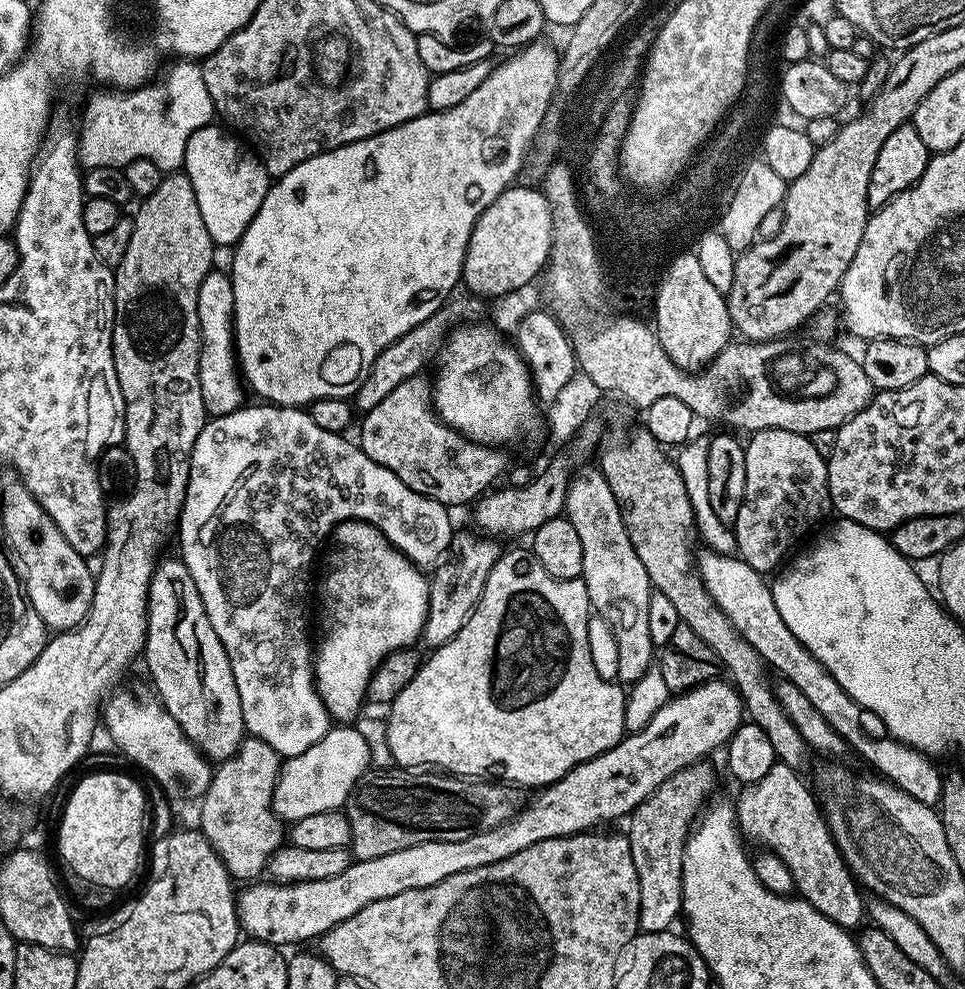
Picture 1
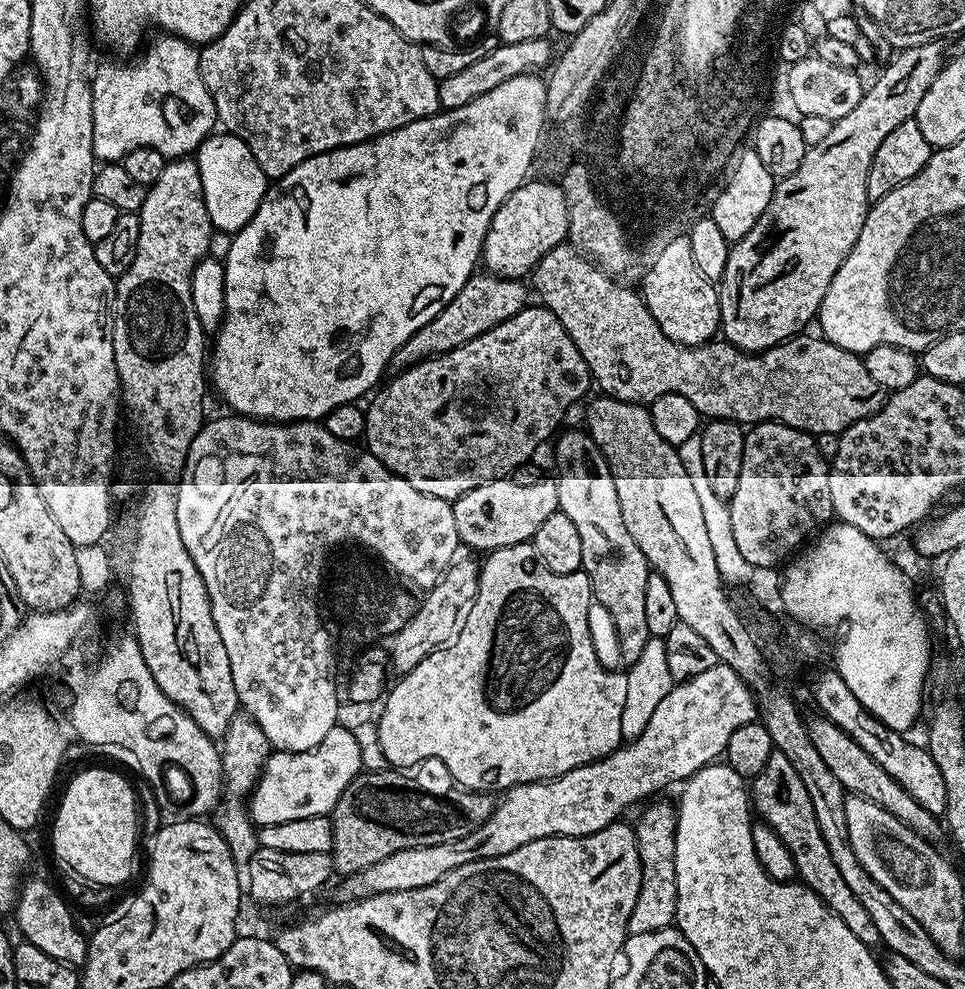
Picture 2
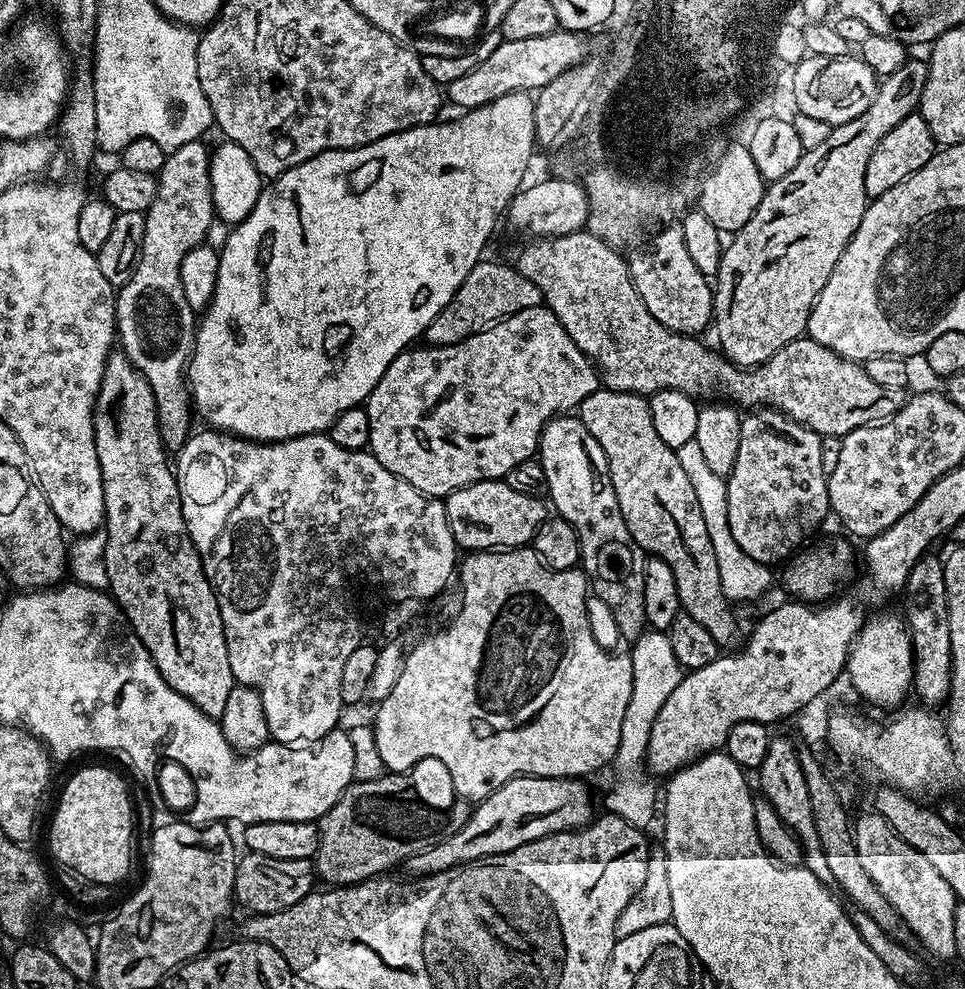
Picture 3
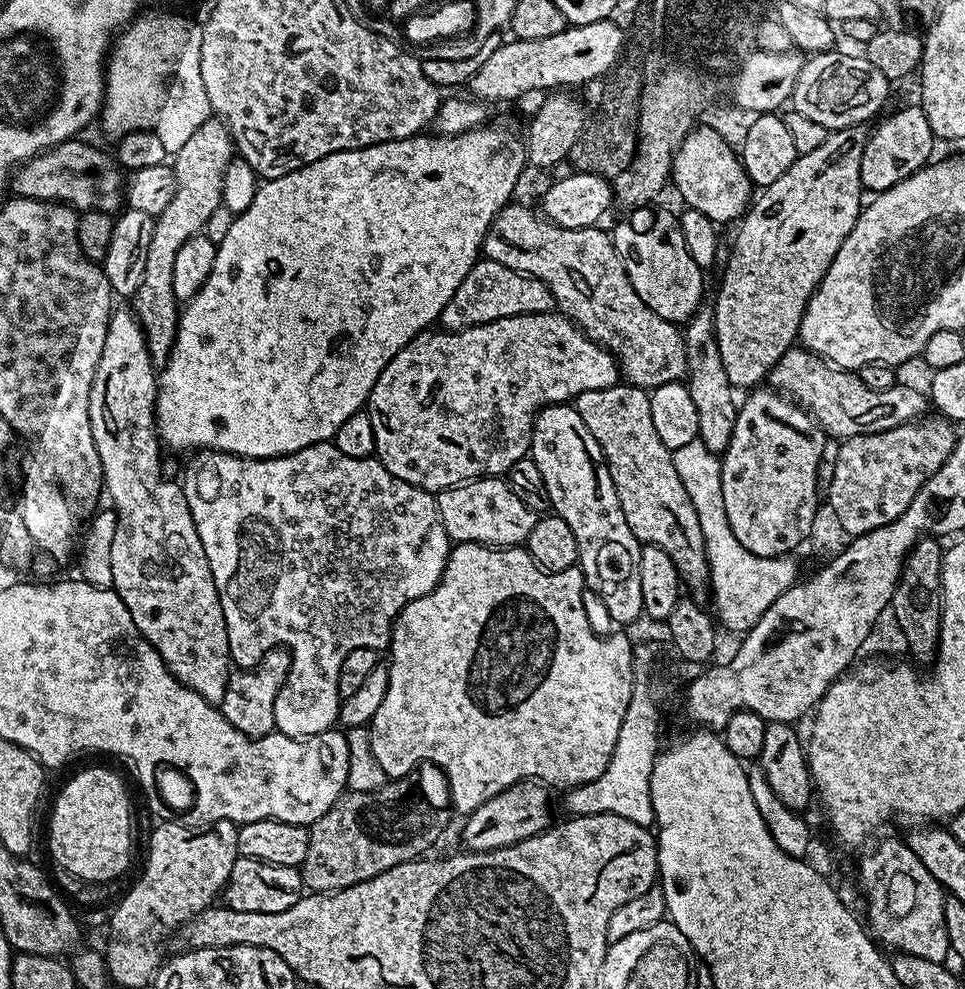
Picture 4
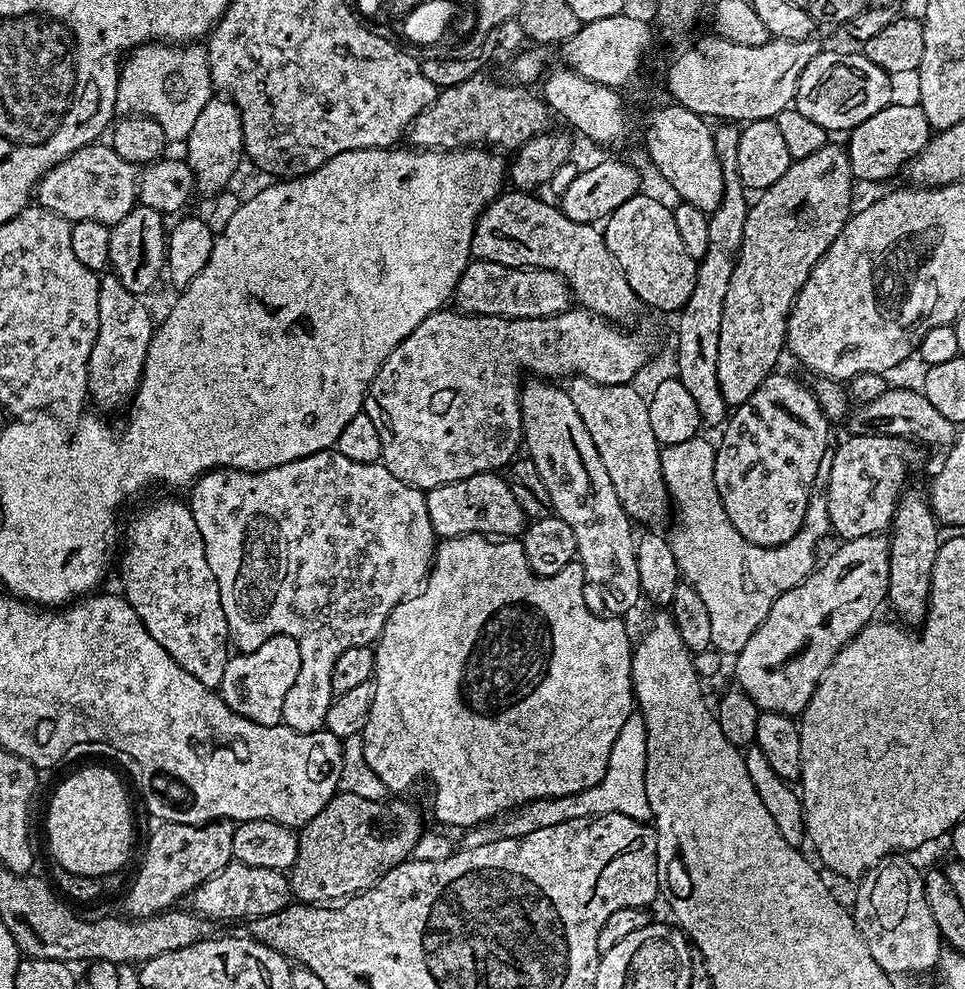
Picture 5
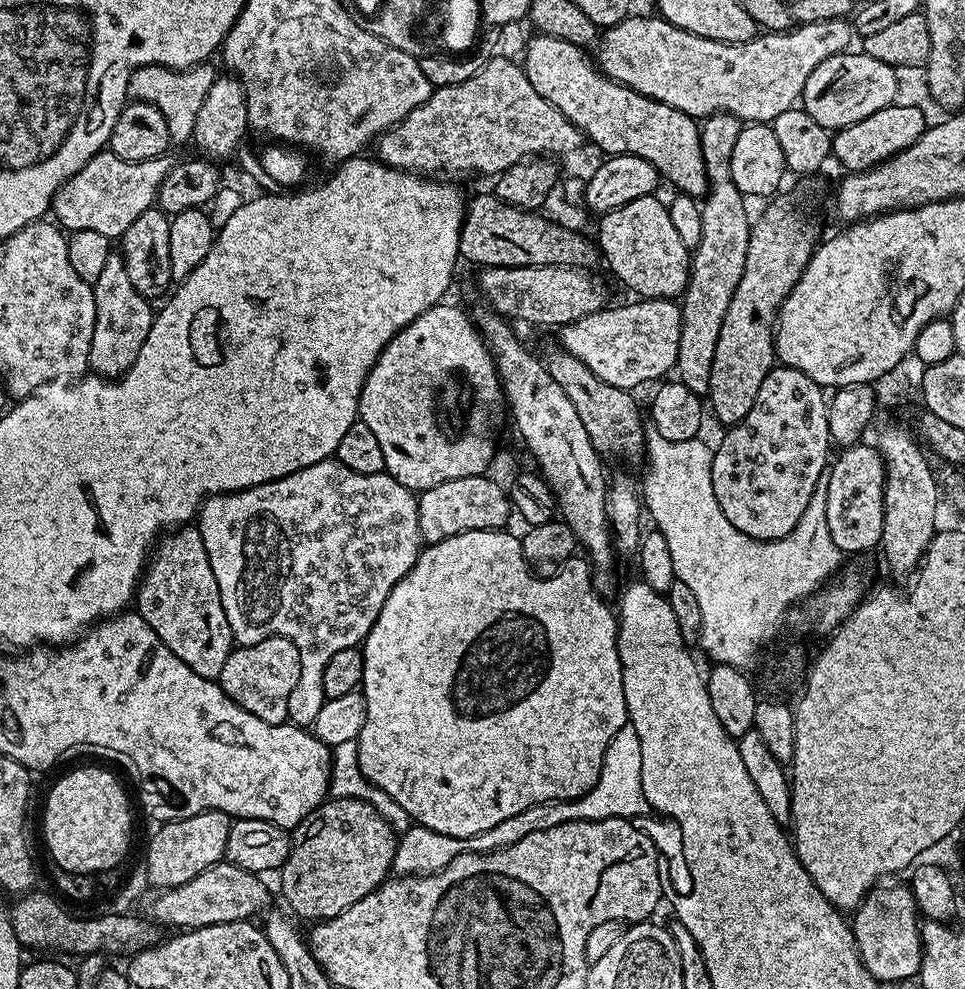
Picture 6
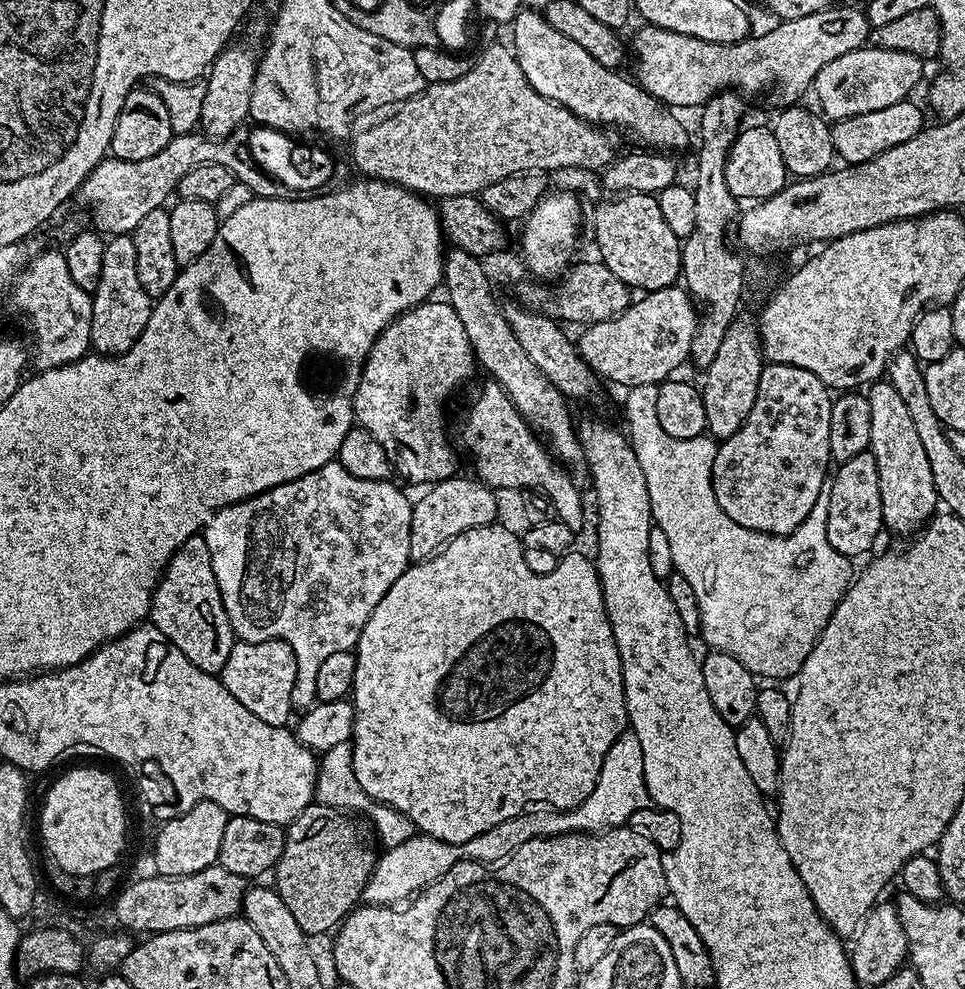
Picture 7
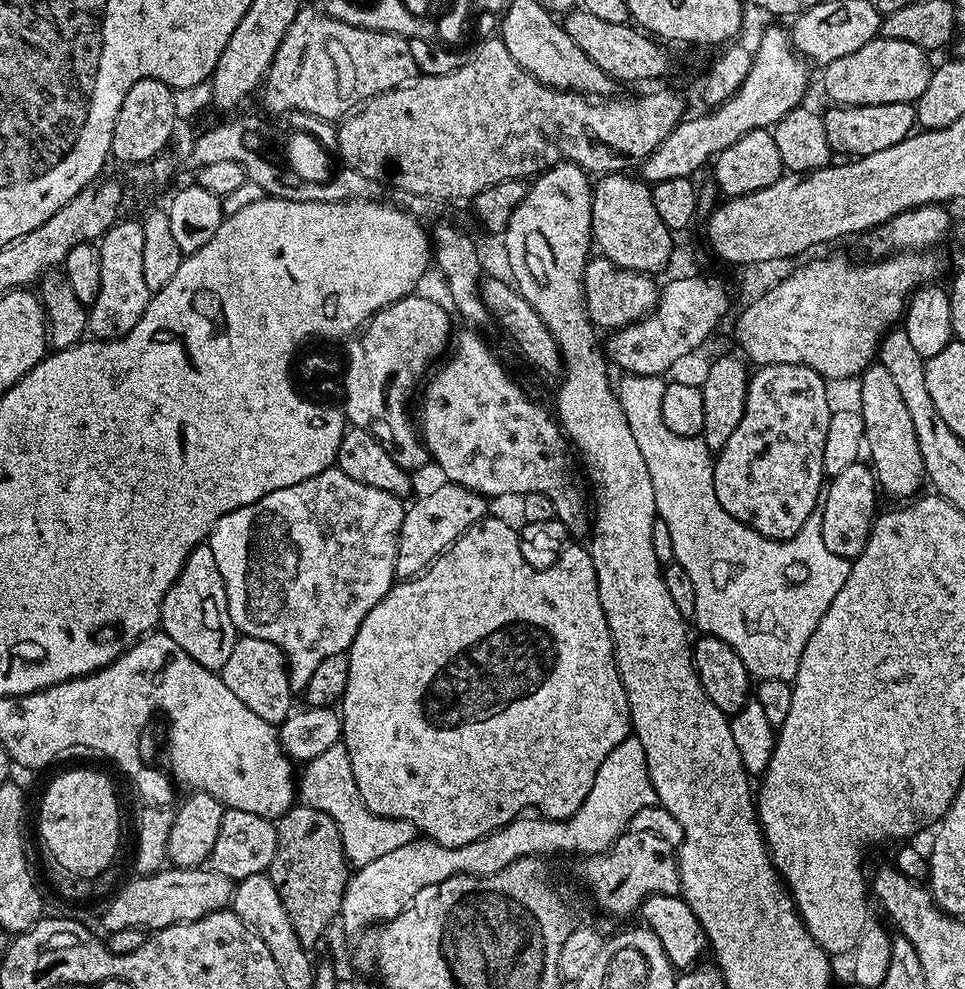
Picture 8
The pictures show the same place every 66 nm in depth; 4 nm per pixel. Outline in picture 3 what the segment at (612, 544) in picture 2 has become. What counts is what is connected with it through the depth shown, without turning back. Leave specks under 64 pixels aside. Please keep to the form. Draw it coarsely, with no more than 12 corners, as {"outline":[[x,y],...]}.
{"outline":[[579,415],[542,430],[546,496],[625,642],[646,631],[646,553]]}

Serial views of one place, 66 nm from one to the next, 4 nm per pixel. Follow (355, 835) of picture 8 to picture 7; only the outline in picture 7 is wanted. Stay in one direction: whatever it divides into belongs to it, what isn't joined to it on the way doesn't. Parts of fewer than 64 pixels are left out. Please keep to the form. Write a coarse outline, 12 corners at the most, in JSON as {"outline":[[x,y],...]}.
{"outline":[[349,742],[316,765],[317,804],[359,814],[385,849],[416,824],[378,803],[354,778]]}

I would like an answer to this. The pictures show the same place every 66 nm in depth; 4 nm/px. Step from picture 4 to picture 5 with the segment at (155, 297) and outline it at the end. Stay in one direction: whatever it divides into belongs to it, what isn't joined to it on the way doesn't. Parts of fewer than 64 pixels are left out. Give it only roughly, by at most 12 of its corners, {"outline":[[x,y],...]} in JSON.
{"outline":[[213,95],[186,141],[197,189],[225,191],[245,159],[233,100]]}

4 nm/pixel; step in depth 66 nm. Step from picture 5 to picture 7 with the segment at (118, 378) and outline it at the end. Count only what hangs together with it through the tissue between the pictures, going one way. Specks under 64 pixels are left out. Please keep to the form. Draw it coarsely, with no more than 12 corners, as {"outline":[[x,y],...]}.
{"outline":[[131,235],[105,243],[92,348],[118,356],[150,322]]}

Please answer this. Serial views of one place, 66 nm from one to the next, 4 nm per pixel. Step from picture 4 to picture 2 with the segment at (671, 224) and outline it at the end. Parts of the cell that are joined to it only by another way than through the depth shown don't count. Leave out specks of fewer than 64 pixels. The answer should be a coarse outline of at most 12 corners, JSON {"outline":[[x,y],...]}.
{"outline":[[675,238],[642,279],[662,334],[709,343],[720,332],[717,285]]}

